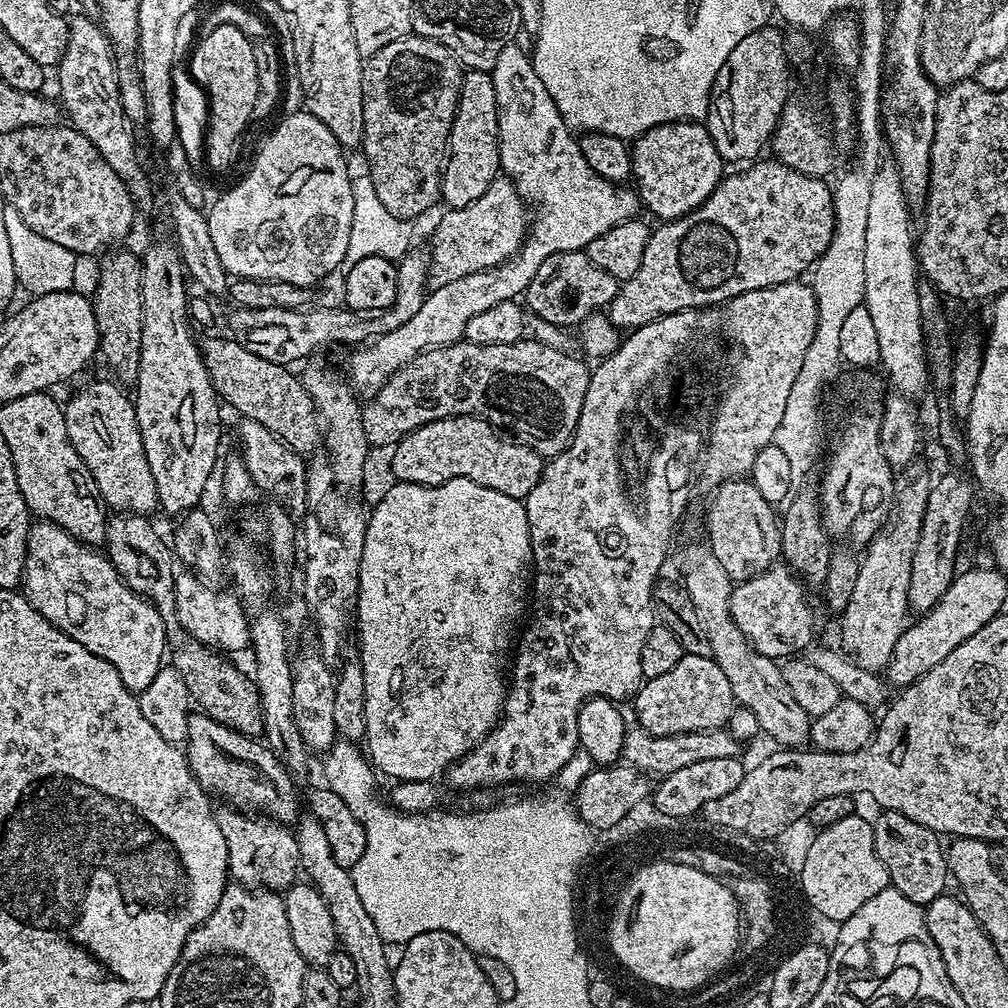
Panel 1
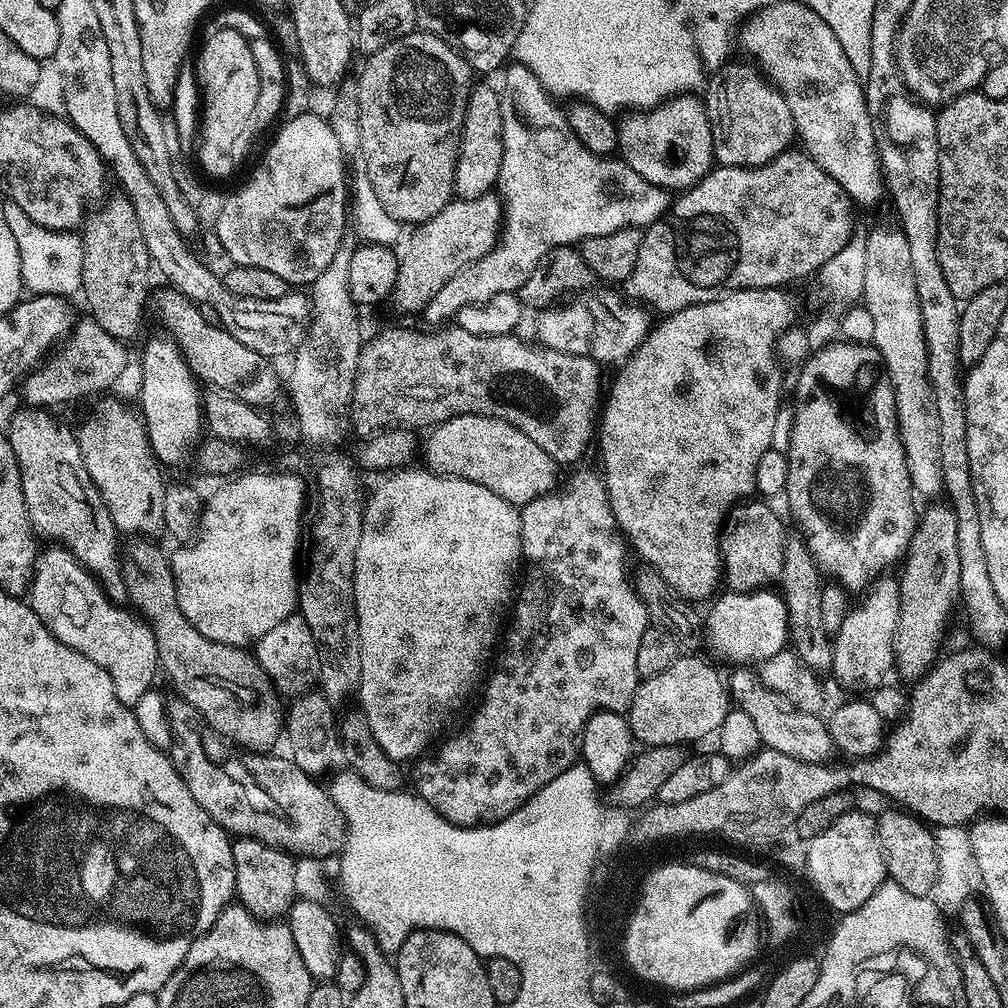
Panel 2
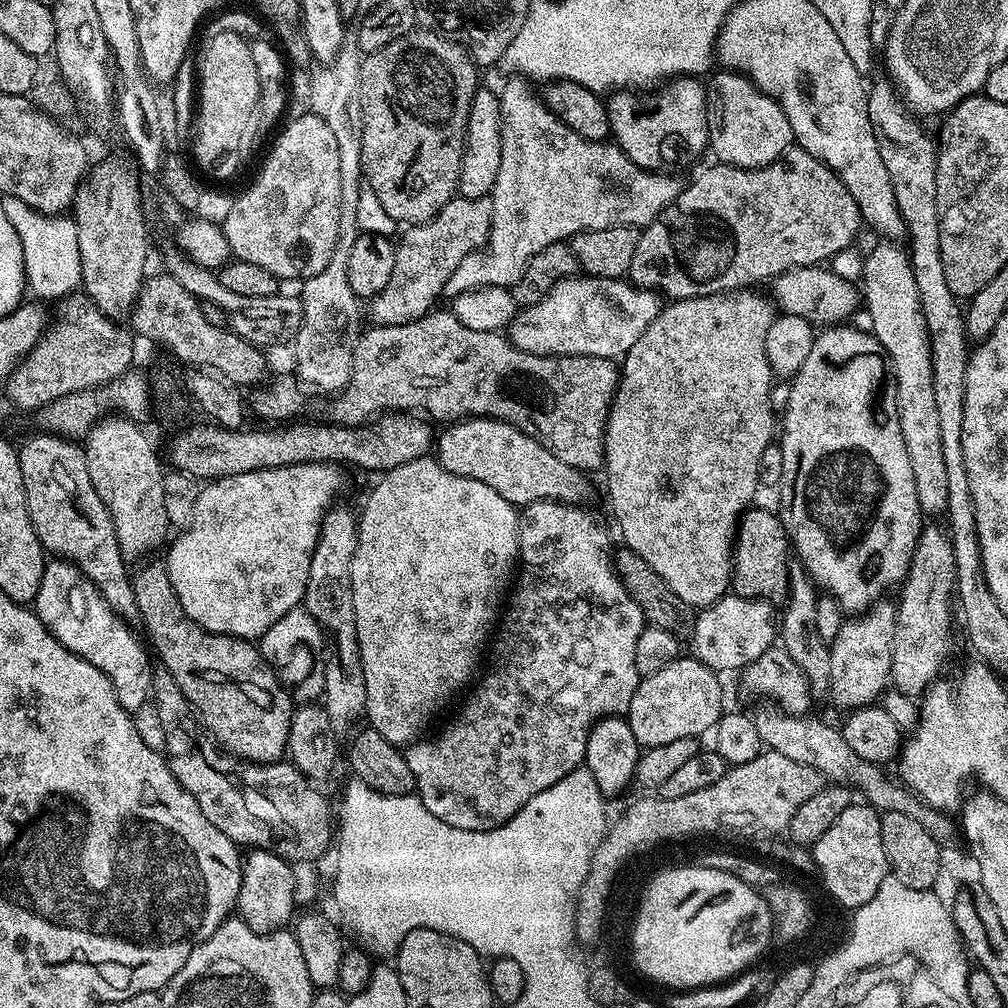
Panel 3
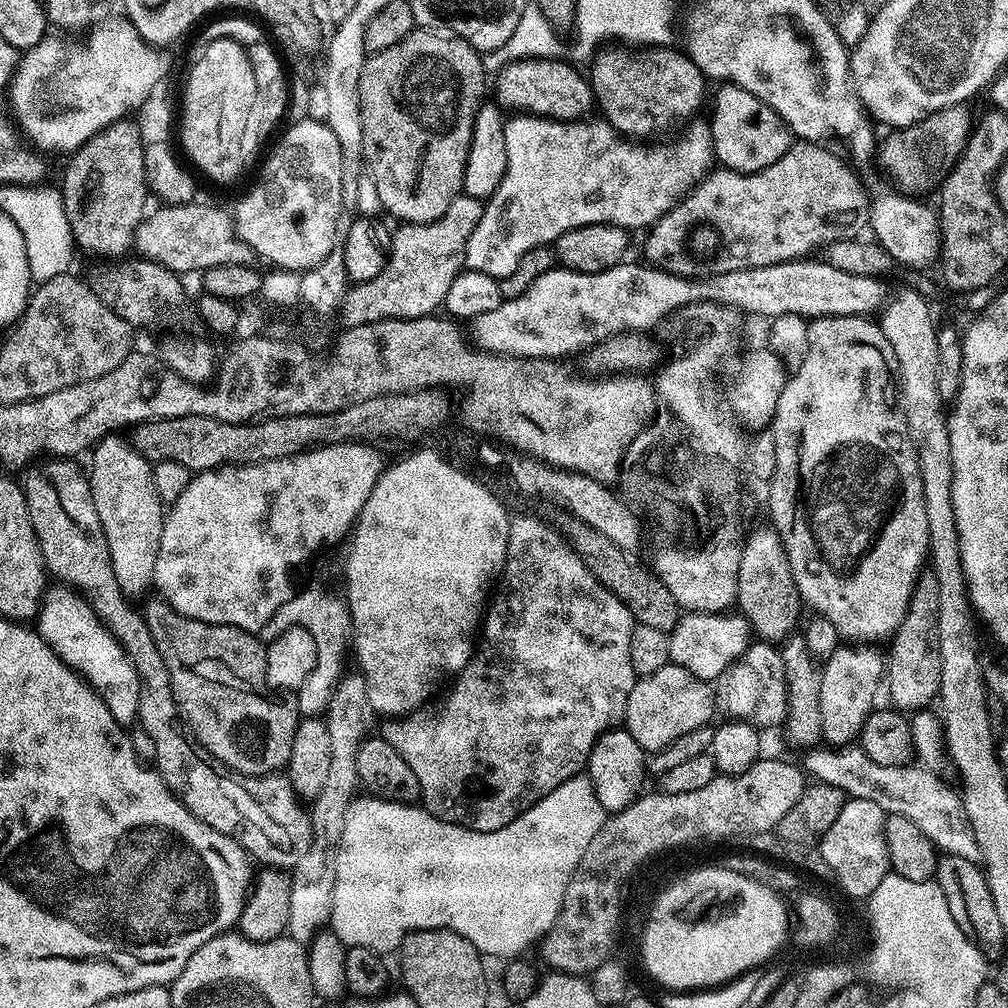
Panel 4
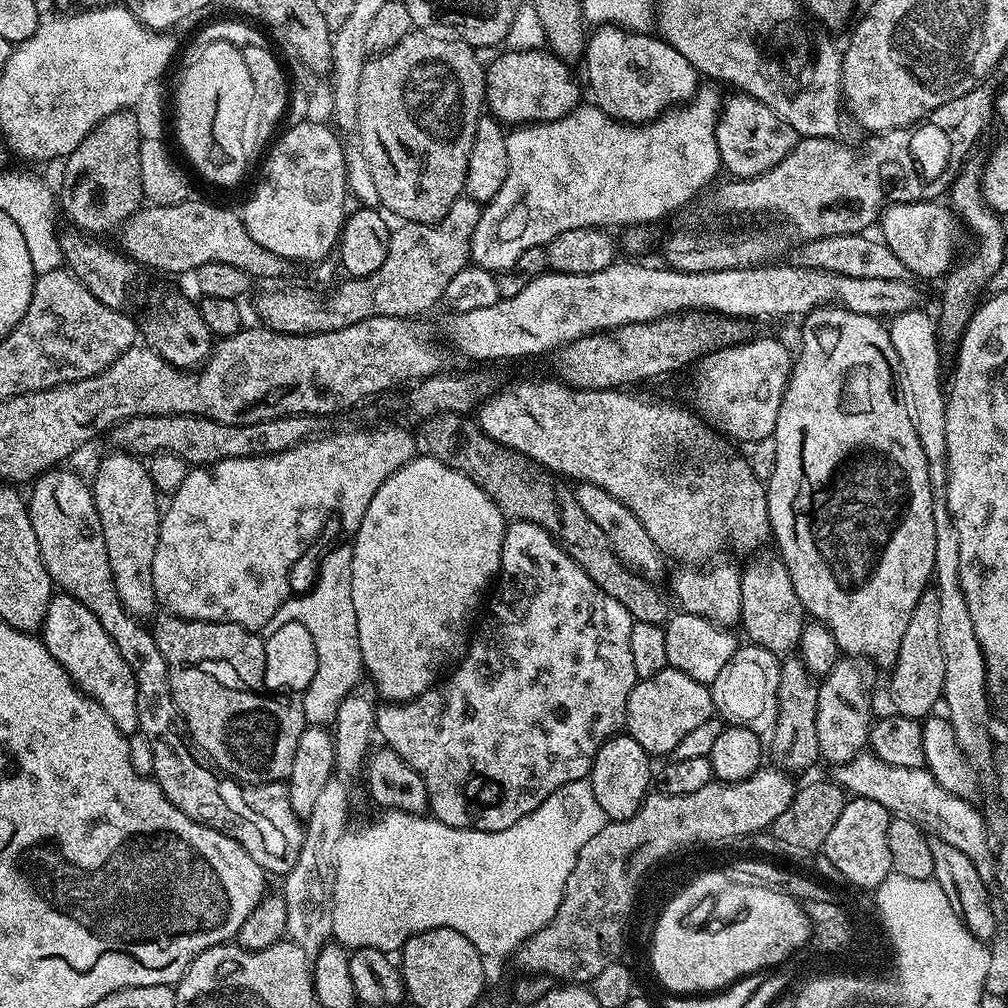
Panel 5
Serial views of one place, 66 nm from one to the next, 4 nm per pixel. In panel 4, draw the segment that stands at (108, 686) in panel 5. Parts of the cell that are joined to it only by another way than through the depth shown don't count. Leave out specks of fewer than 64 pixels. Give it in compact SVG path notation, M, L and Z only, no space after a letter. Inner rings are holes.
M67 583L57 585L57 588L49 587L40 601L38 631L41 638L53 648L58 658L62 658L62 662L79 672L99 692L119 724L131 725L131 720L137 719L140 701L140 676L136 664L112 629L93 610L87 596Z

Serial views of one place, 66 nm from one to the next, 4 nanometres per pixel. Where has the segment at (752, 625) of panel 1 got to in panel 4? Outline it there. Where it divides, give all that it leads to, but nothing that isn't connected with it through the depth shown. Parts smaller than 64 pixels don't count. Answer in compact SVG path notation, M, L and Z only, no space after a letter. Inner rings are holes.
M689 612L681 615L674 630L668 633L671 663L690 670L699 680L715 681L754 640L754 631L747 617L732 615L718 612Z

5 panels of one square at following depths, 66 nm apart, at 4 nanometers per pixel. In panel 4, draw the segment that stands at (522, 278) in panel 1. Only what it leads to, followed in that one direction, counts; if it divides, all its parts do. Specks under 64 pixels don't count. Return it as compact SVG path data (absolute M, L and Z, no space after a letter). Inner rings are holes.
M512 114L505 119L504 133L506 134L506 174L494 190L494 194L489 196L484 204L484 213L474 226L474 234L470 234L470 242L466 242L464 251L463 267L469 272L481 272L487 276L502 277L506 274L514 274L514 269L518 262L522 262L522 254L526 250L534 250L541 246L552 246L559 236L566 234L566 230L574 230L578 226L590 226L591 224L613 224L619 228L635 230L647 229L649 226L661 220L664 215L670 211L678 201L683 200L697 184L701 183L707 177L714 164L714 153L712 150L711 139L707 135L696 136L693 140L680 140L676 145L664 144L661 148L638 148L637 143L629 139L622 138L620 133L614 131L607 122L600 124L588 124L589 122L565 122L563 120L545 120L542 116L533 116L531 114Z

